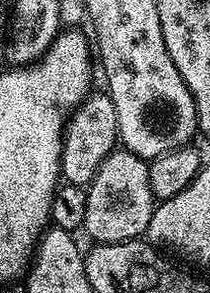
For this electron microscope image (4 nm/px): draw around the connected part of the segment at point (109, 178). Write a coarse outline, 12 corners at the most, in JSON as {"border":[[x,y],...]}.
{"border":[[116,149],[86,188],[96,244],[146,232],[148,160]]}

